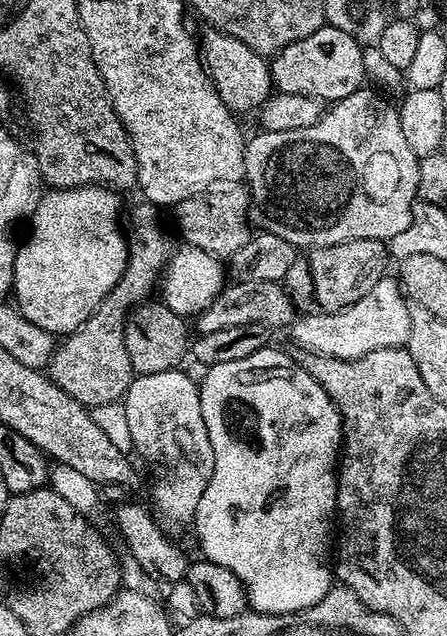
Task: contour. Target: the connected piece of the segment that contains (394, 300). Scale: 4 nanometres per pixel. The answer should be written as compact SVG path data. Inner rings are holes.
M389 275L382 277L381 281L375 283L375 287L371 287L371 291L367 291L367 295L363 295L363 299L359 299L351 307L341 309L338 313L322 315L320 312L313 311L310 312L313 313L310 317L298 316L291 326L294 343L299 348L305 349L301 351L304 351L306 354L334 357L344 361L354 361L371 351L379 351L383 347L399 349L408 346L411 327L413 326L411 305L403 292L402 286L394 278L393 282L391 277Z

